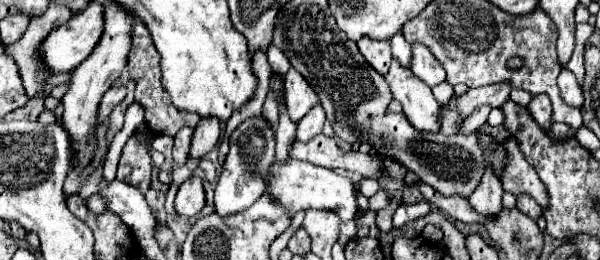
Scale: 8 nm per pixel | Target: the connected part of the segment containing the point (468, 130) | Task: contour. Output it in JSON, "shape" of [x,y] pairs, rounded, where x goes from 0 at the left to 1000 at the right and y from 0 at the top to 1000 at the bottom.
{"shape":[[[800,408],[800,415],[793,415],[793,423],[770,469],[770,485],[767,485],[767,515],[787,515],[787,508],[793,508],[793,500],[810,469],[817,423],[820,423],[820,415],[813,415],[813,408]]]}

